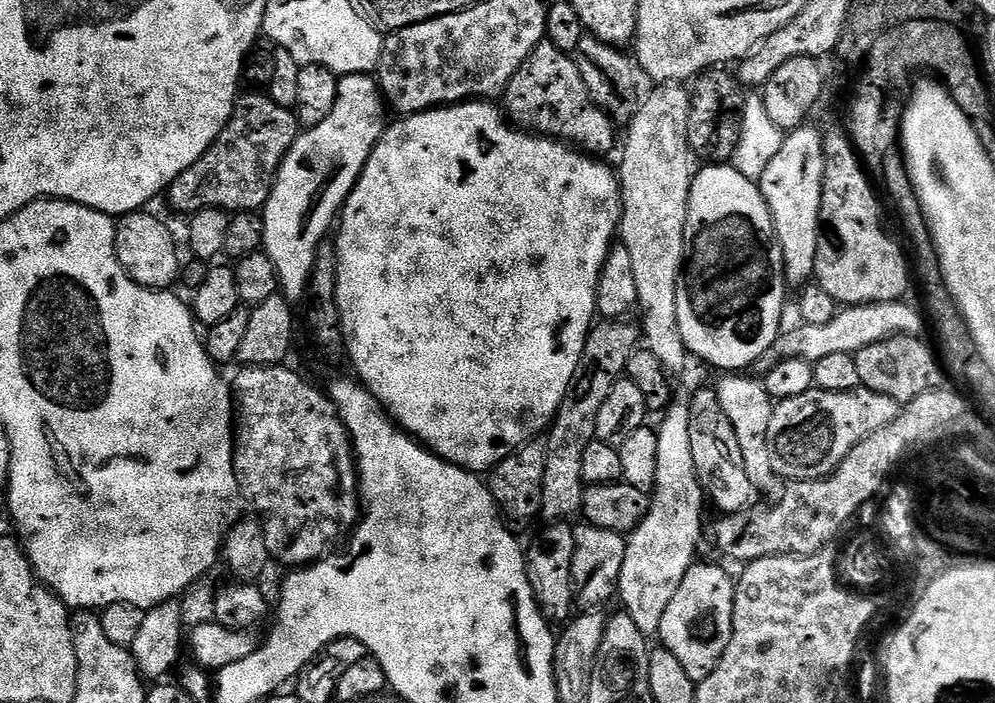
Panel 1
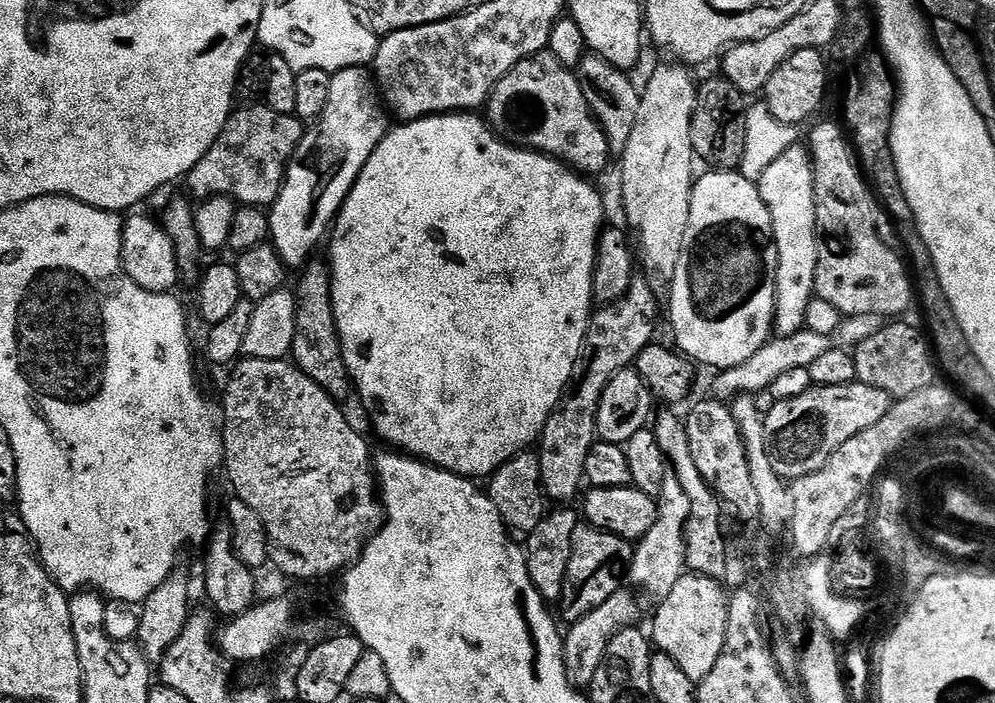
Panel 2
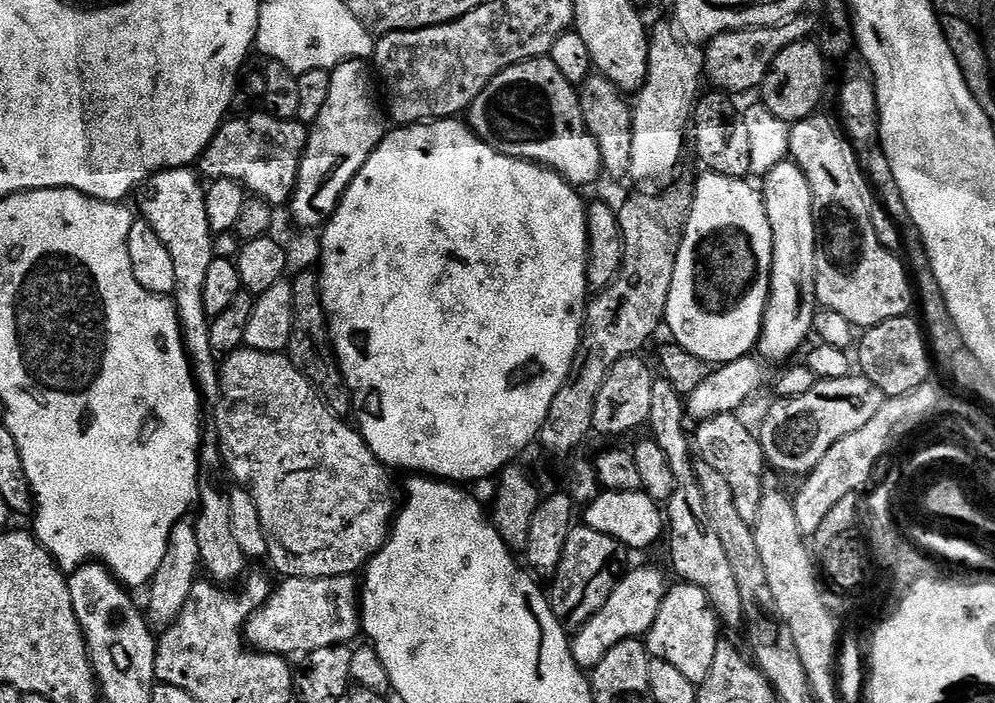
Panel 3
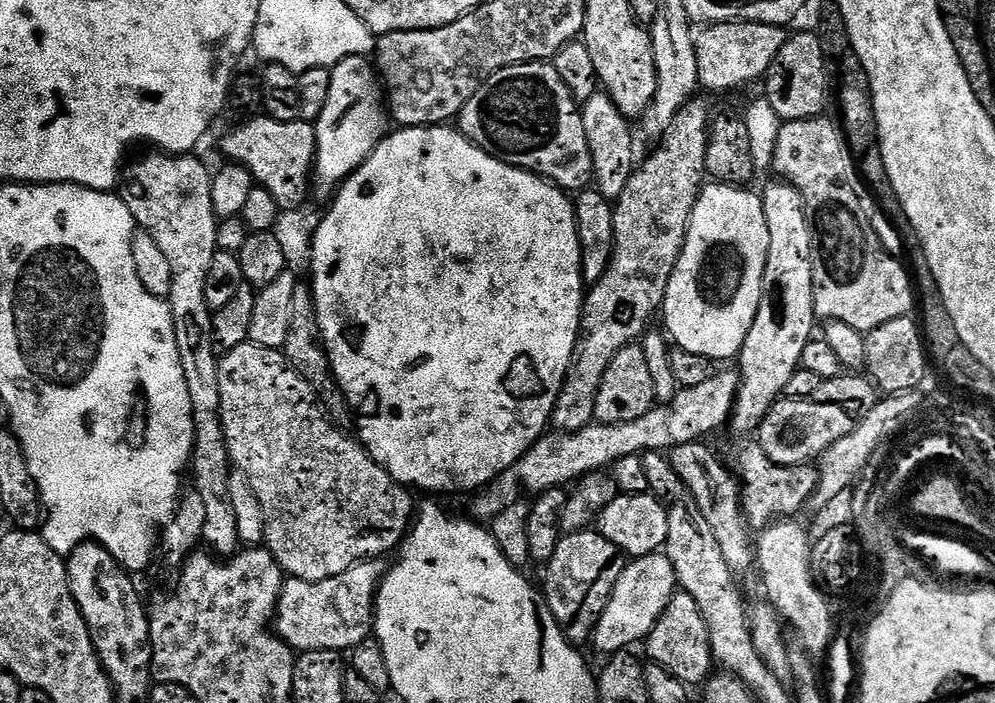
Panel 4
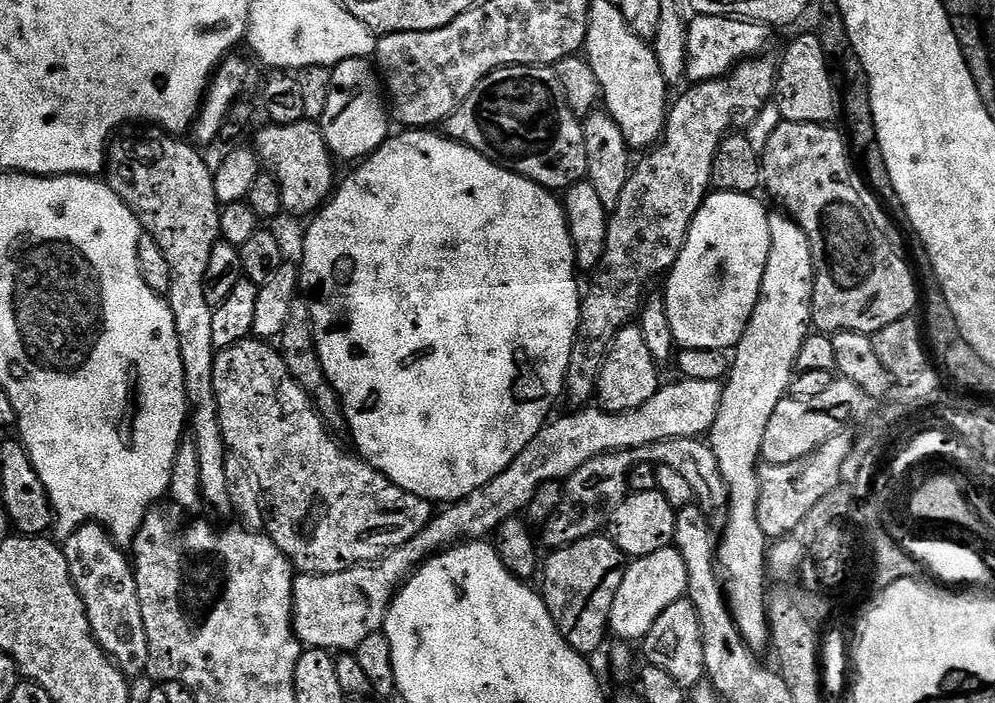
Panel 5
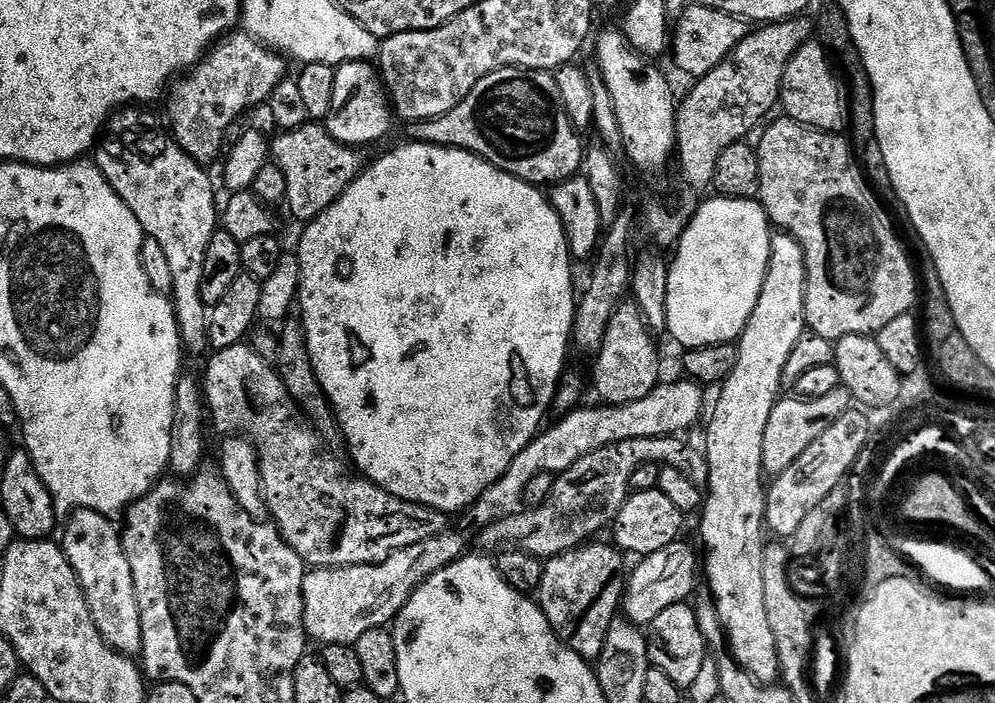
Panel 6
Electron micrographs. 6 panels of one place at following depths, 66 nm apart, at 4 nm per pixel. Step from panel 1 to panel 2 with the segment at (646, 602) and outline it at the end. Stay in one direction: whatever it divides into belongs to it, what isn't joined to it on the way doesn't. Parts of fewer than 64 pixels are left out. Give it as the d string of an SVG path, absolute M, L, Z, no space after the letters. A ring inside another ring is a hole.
M665 475L656 506L654 526L650 526L648 533L635 545L630 563L626 568L627 579L629 581L632 579L633 586L631 585L631 587L641 597L649 596L653 602L664 600L666 594L670 594L670 590L674 590L678 578L686 575L684 531L686 530L686 518L689 512L690 502L686 499L686 490L682 490L676 476Z

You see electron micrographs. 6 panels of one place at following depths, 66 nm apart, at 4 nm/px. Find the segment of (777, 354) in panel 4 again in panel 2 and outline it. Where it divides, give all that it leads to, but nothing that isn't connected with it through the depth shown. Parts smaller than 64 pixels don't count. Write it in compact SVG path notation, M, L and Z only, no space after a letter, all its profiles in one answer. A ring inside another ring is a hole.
M797 142L766 169L758 182L762 202L770 210L772 237L778 250L776 267L776 318L774 328L781 336L789 336L804 328L806 306L814 299L818 270L818 238L816 237L816 191L812 157L803 143Z

